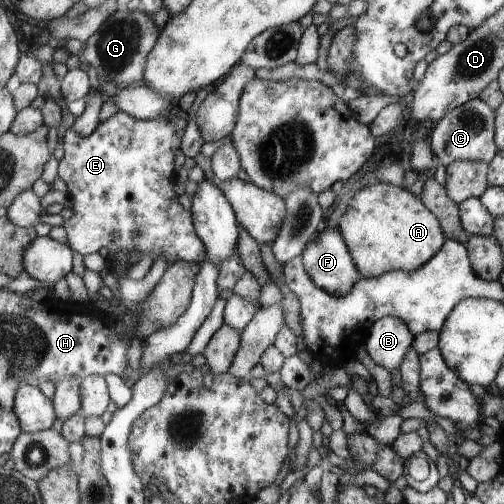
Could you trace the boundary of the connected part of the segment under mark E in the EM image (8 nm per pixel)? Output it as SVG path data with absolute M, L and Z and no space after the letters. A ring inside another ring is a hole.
M172 108L172 116L170 116L170 118L156 118L156 120L140 120L118 111L112 118L108 118L106 122L98 124L96 130L94 130L90 136L86 136L86 138L79 136L70 129L66 131L63 138L64 158L60 160L58 176L66 183L68 187L67 192L73 201L72 212L74 212L74 215L70 220L66 220L63 225L64 230L68 233L68 245L72 250L76 250L77 253L81 253L82 255L88 255L89 253L98 253L101 248L106 248L108 250L108 259L110 259L112 263L127 267L127 270L136 263L117 261L115 256L117 253L137 252L139 253L139 260L142 260L143 256L148 256L151 257L153 262L157 261L158 257L162 255L167 259L167 264L169 265L174 264L174 262L180 262L180 260L184 260L184 262L198 262L198 264L201 264L205 260L207 253L206 244L199 238L198 229L195 227L195 224L192 224L194 218L190 218L190 212L184 210L184 206L180 206L178 196L176 196L176 192L174 192L174 188L172 188L174 156L176 156L176 150L181 148L181 139L183 138L186 124L188 124L188 113L179 108Z

